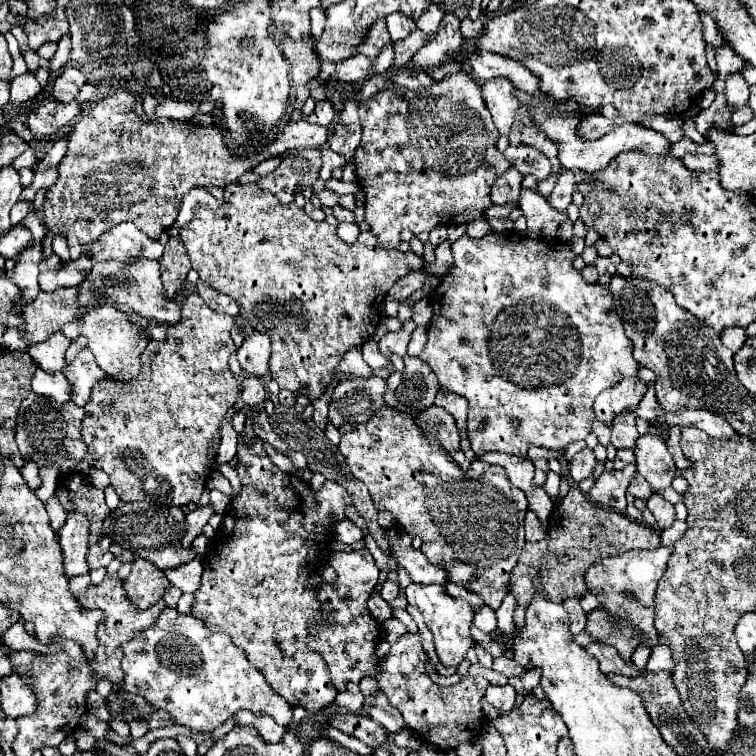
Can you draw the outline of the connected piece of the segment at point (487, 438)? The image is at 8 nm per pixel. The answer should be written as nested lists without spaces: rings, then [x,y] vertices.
[[[490,232],[484,238],[462,236],[460,240],[456,240],[452,244],[452,254],[454,254],[452,270],[442,278],[440,286],[430,294],[434,316],[432,316],[432,322],[428,328],[428,342],[426,342],[420,358],[432,368],[432,372],[438,376],[438,382],[442,386],[464,396],[470,402],[468,404],[468,440],[470,440],[472,450],[478,456],[482,456],[484,452],[492,452],[492,450],[526,456],[528,446],[538,446],[538,448],[546,448],[546,450],[554,450],[554,452],[562,454],[568,448],[568,444],[586,440],[586,436],[592,432],[592,420],[596,418],[594,410],[592,410],[596,396],[600,392],[616,386],[624,378],[634,378],[640,370],[640,364],[632,356],[632,342],[624,334],[624,326],[614,312],[614,296],[612,296],[610,288],[602,286],[602,284],[588,284],[584,280],[582,272],[578,272],[572,266],[574,252],[570,250],[568,242],[564,242],[560,238],[532,240],[532,238],[524,238],[516,232]]]

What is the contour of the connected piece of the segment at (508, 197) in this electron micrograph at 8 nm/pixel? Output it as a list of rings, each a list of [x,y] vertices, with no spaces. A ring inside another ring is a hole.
[[[508,168],[492,186],[490,190],[490,200],[492,204],[498,206],[506,206],[506,204],[514,204],[518,206],[518,198],[520,198],[520,182],[522,182],[522,174],[514,168]]]

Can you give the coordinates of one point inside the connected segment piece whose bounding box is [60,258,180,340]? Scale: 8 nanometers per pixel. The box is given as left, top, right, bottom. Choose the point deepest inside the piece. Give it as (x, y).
(137, 285)

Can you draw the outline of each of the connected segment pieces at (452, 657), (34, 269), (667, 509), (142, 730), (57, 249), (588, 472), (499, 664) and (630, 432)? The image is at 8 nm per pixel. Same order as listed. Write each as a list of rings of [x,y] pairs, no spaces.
[[[410,584],[406,588],[406,600],[408,604],[416,606],[422,616],[426,626],[430,628],[436,644],[436,654],[444,666],[458,666],[464,660],[466,650],[474,644],[470,638],[470,626],[472,626],[472,608],[466,600],[460,598],[450,598],[442,586],[422,586],[422,584]]]
[[[42,244],[26,248],[12,270],[12,282],[22,290],[26,300],[34,300],[40,294],[40,284],[38,284],[38,266],[42,262]]]
[[[652,494],[648,498],[648,510],[652,512],[652,516],[656,518],[658,526],[664,530],[674,522],[674,506],[670,502],[666,502],[662,496]]]
[[[133,717],[130,722],[130,734],[133,739],[140,738],[144,736],[148,732],[148,724],[144,722],[144,720],[140,720],[140,718]]]
[[[65,235],[54,236],[52,241],[53,252],[61,259],[61,261],[68,263],[70,262],[69,246]]]
[[[584,448],[582,452],[578,452],[574,456],[574,460],[570,462],[570,476],[574,482],[582,482],[588,476],[592,476],[592,470],[596,466],[596,456],[590,448]]]
[[[500,656],[500,658],[496,658],[492,668],[494,668],[496,672],[508,676],[508,678],[510,678],[510,676],[520,676],[520,674],[524,674],[524,668],[518,666],[510,656]]]
[[[624,410],[612,424],[612,444],[616,450],[634,448],[636,438],[636,414],[632,410]]]

